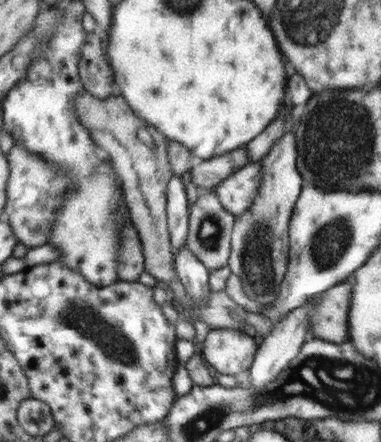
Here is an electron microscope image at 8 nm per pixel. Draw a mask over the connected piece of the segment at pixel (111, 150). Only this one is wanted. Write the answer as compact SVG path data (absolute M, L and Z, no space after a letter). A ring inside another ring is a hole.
M83 90L74 99L73 111L90 130L94 144L111 163L119 178L129 219L140 237L144 271L167 288L170 282L177 280L168 234L165 197L167 180L173 175L168 161L169 141L150 125L145 125L141 118L137 118L117 94L113 98L100 100Z

